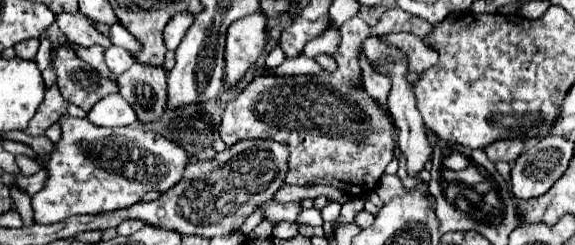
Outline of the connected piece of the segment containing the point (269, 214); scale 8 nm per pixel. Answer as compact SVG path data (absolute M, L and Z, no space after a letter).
M273 199L263 203L263 205L259 205L259 209L263 211L263 217L267 221L271 221L273 225L277 225L281 221L295 221L297 215L301 213L299 203L277 203Z

